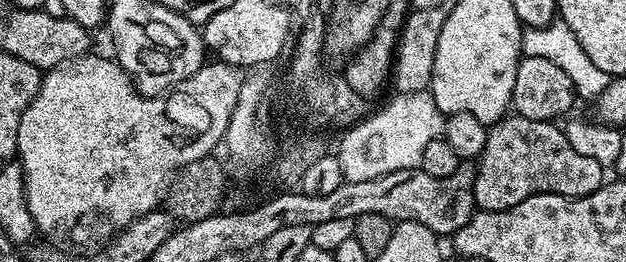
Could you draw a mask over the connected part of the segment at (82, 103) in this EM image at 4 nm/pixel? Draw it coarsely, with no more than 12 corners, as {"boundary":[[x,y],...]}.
{"boundary":[[88,53],[17,129],[40,232],[103,241],[224,142],[244,72],[139,94]]}

